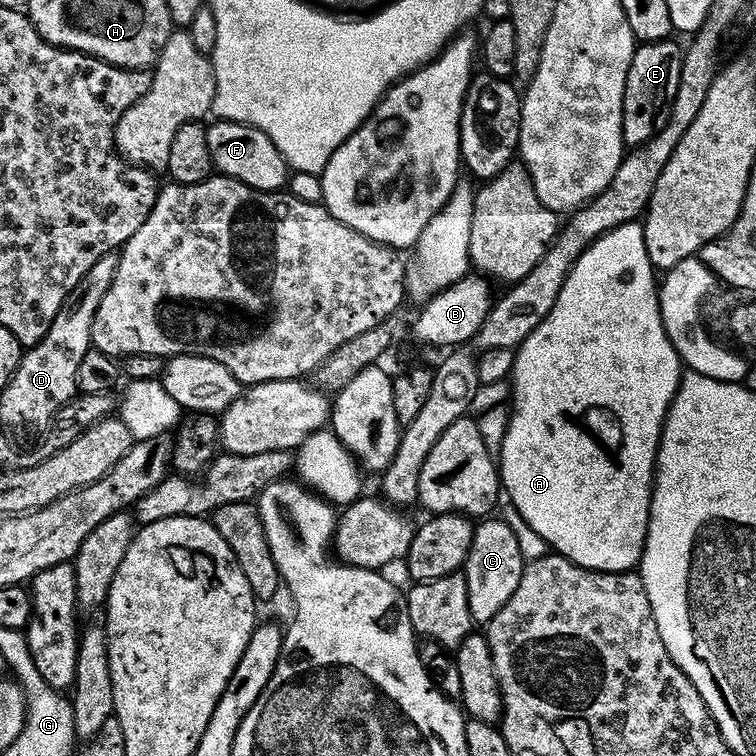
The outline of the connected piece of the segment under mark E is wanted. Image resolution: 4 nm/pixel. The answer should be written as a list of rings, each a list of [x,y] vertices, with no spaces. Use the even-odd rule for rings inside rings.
[[[675,39],[659,40],[653,44],[640,44],[632,55],[630,70],[626,74],[626,90],[622,98],[622,134],[628,146],[645,144],[670,118],[670,110],[674,106],[674,94],[678,94],[678,78],[682,74],[682,58],[684,48],[675,44]]]

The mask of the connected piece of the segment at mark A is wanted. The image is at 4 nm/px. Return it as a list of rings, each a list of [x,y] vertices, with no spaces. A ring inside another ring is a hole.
[[[633,222],[630,224],[619,224],[614,230],[610,230],[606,234],[602,234],[596,239],[591,246],[578,258],[578,262],[574,262],[574,266],[570,270],[570,274],[566,278],[566,282],[562,286],[562,290],[558,293],[558,302],[554,302],[554,310],[550,310],[550,314],[546,314],[546,318],[542,318],[542,322],[538,322],[538,326],[531,334],[521,342],[520,347],[515,349],[516,357],[512,363],[512,371],[510,373],[510,385],[512,384],[512,396],[510,392],[510,415],[508,417],[508,425],[506,426],[505,437],[502,438],[501,446],[498,451],[498,467],[500,470],[500,482],[503,491],[506,493],[507,499],[515,506],[519,514],[534,528],[534,532],[540,534],[549,549],[553,553],[564,556],[570,562],[574,562],[580,568],[589,568],[595,572],[630,572],[639,565],[640,556],[644,553],[644,543],[646,542],[646,530],[648,529],[648,511],[650,510],[650,502],[652,501],[652,485],[656,474],[656,451],[660,445],[660,435],[662,434],[662,426],[664,419],[668,413],[670,402],[674,398],[674,394],[680,385],[680,377],[682,375],[682,365],[680,356],[674,350],[674,346],[670,342],[670,338],[666,334],[666,330],[662,326],[662,314],[660,313],[660,293],[658,291],[658,276],[652,267],[650,258],[646,254],[646,238],[644,237],[643,223]]]

